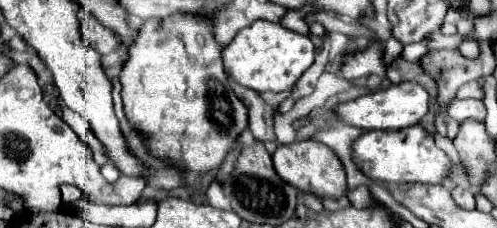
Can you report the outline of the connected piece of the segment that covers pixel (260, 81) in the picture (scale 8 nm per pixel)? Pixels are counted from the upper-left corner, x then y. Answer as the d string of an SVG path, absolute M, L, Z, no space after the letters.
M256 20L242 28L234 40L222 50L222 62L226 74L240 86L256 92L290 92L298 78L314 62L314 44L308 36L290 32L280 24Z

